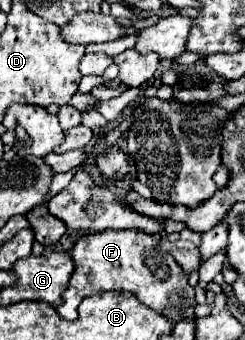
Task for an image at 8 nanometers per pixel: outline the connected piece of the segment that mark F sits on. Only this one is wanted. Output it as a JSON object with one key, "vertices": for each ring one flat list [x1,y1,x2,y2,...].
{"vertices":[[120,229,120,231,98,231,80,237,70,247,70,257,74,261,74,273,68,281,66,291,62,293,62,305,58,305,58,313,66,319,78,317,78,305,84,297,102,293,102,291,130,291,144,305,156,309,166,315,170,321,180,321,184,317,194,317,194,289,184,277,182,269,176,265,174,257,160,249,160,239,148,235,144,231]]}

